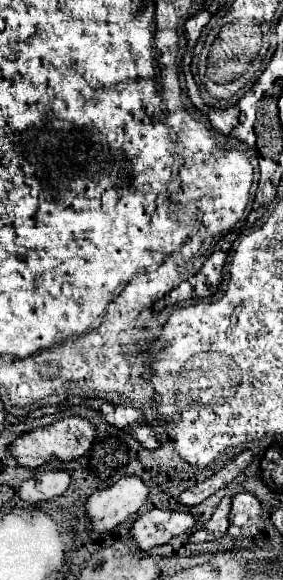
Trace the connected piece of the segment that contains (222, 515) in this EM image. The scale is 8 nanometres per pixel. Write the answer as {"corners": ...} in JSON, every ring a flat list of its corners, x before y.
{"corners":[[224,497,220,501,220,505,216,507,214,515,206,521,206,525,198,531,194,531,188,541,192,543,200,543,200,541,216,541,220,537,226,535,228,529,228,513,230,513,230,497]]}

